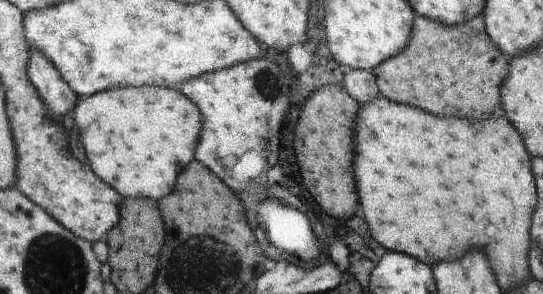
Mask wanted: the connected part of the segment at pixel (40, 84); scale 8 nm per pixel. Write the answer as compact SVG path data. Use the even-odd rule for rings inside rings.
M30 49L28 77L46 107L57 115L58 119L75 110L79 102L78 94L73 88L69 88L64 77L59 76L59 71L53 68L50 60L35 49Z

